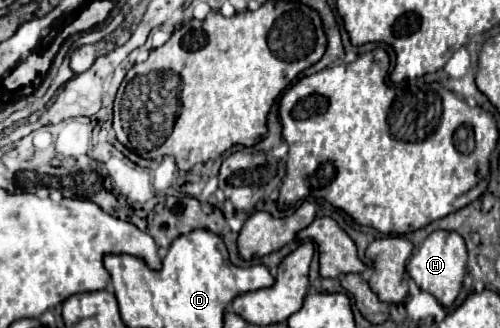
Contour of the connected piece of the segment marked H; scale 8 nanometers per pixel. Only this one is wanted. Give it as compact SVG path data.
M436 230L432 232L424 244L410 256L408 266L406 266L410 278L418 284L418 288L430 292L442 306L452 306L456 300L464 276L466 276L466 246L464 238L458 232L444 232Z

